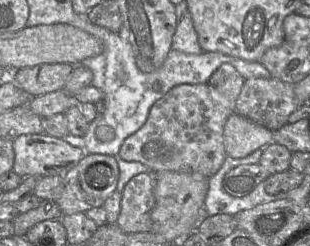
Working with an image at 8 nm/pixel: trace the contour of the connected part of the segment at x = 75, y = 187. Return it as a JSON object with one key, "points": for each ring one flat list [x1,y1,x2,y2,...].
{"points":[[87,153,63,177,64,192,58,200,63,214,86,213,91,208,103,207,106,199,116,190,119,176,119,166,115,157]]}

